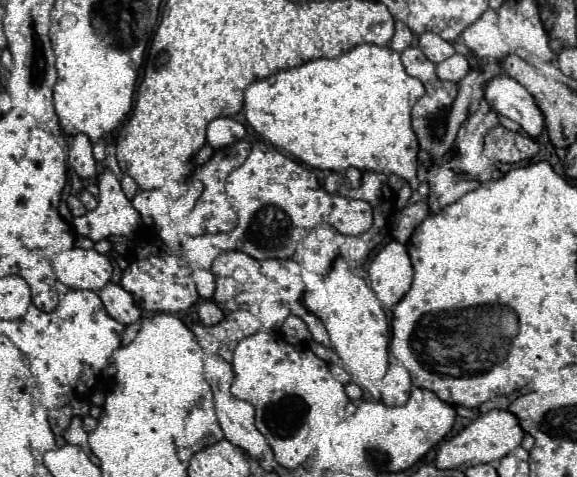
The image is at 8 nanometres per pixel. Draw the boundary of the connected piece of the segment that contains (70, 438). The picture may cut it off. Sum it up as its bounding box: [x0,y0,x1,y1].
[64,416,90,452]

